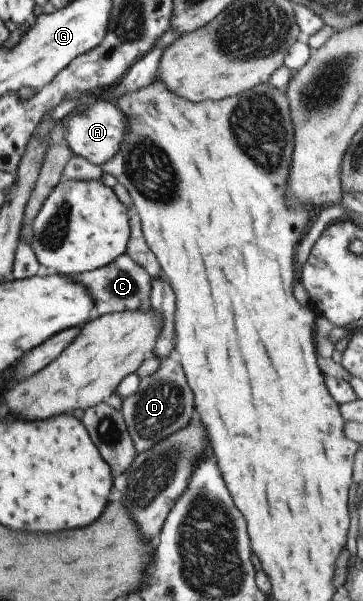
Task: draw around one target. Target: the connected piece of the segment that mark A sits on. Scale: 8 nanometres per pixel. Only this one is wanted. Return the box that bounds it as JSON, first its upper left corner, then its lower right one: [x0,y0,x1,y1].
[61,98,127,166]

